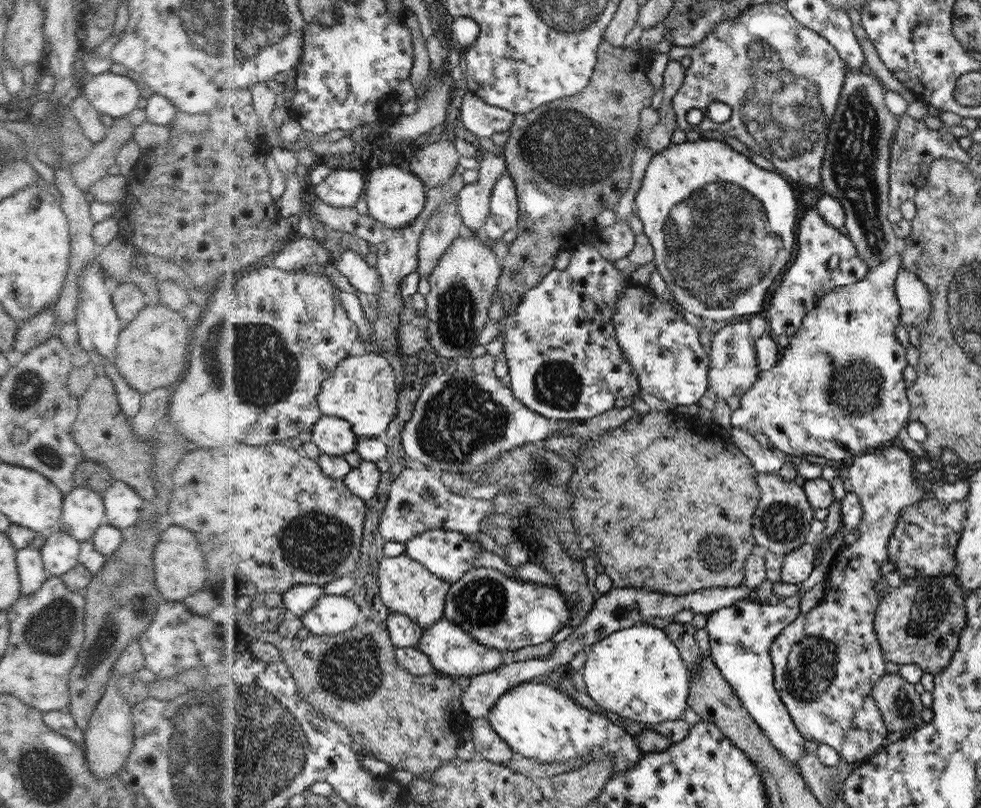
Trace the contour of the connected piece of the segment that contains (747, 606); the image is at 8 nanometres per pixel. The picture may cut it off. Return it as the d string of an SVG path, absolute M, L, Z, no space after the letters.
M854 491L846 492L841 498L842 528L836 536L828 538L828 543L816 554L816 568L810 578L800 584L800 589L792 596L785 596L780 601L771 601L760 605L752 599L740 599L731 607L714 610L707 613L707 630L711 658L716 666L722 671L724 678L731 683L732 689L742 699L747 707L748 713L759 723L773 746L781 751L785 760L795 764L800 769L799 759L803 758L806 750L802 750L805 744L804 738L800 736L799 729L792 724L790 711L784 706L779 691L775 686L775 663L772 662L771 646L776 636L796 621L800 614L800 598L806 594L817 582L823 581L830 569L831 560L845 543L848 531L858 528L862 518L862 507L858 495Z

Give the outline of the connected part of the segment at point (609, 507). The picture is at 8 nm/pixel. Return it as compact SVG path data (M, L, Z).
M658 412L635 414L622 425L604 432L588 441L580 451L580 465L575 474L569 478L568 491L572 493L571 520L579 537L589 536L594 541L593 551L604 566L605 573L611 578L613 588L638 589L656 591L662 594L684 596L698 590L722 587L730 588L744 584L744 565L758 548L752 535L752 515L761 497L760 489L755 481L756 469L748 458L731 439L730 433L722 426L710 423L705 425L696 419L681 416L677 412Z

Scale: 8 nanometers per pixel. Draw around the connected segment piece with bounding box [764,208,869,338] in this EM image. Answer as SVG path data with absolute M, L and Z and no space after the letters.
M815 208L805 211L804 216L801 216L795 236L798 250L796 259L784 274L780 286L770 300L770 308L764 314L768 324L767 332L774 338L782 334L792 337L803 324L804 317L815 309L824 294L840 286L864 281L869 272L869 267L858 255L852 238L828 223Z

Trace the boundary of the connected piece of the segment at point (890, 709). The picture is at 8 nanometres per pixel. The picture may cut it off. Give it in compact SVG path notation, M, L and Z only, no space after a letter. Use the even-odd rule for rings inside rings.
M899 672L888 673L876 682L875 701L890 732L916 729L923 723L921 712L925 707L920 695Z

